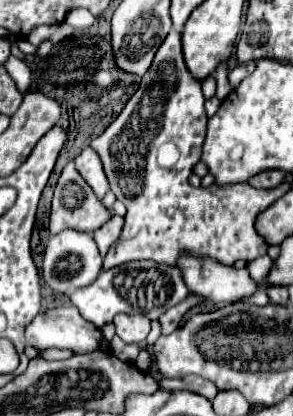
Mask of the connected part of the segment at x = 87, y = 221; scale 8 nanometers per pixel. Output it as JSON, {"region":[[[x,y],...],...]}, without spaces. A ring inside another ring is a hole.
{"region":[[[70,161],[54,189],[54,199],[52,199],[52,213],[50,213],[50,233],[56,235],[64,231],[66,227],[78,229],[78,231],[96,231],[100,229],[106,221],[110,219],[110,211],[96,199],[94,191],[88,187],[88,183],[80,177],[80,173],[74,167],[74,161]],[[76,205],[76,207],[72,207]]]}

